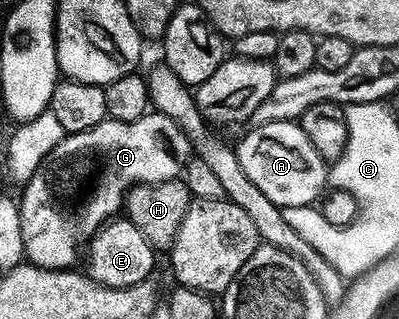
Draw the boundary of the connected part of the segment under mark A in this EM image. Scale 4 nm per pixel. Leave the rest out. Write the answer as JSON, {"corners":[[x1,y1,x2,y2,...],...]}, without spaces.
{"corners":[[296,121,269,122,266,126,257,126,235,151,246,176,268,200,286,211,309,206,313,201,316,203,326,189,326,159,315,148,315,144,311,144,311,140]]}

